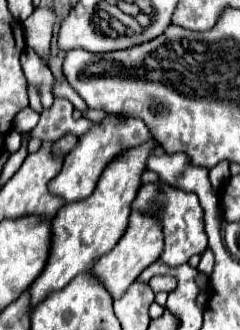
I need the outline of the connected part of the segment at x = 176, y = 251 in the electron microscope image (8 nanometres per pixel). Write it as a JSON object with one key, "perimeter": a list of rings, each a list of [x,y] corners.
{"perimeter":[[[166,182],[144,184],[138,190],[138,196],[132,204],[132,210],[140,210],[144,214],[152,214],[160,222],[164,222],[164,254],[160,260],[168,266],[186,264],[190,256],[202,254],[208,246],[208,237],[204,229],[204,212],[194,192],[184,192],[180,188],[168,186]]]}

